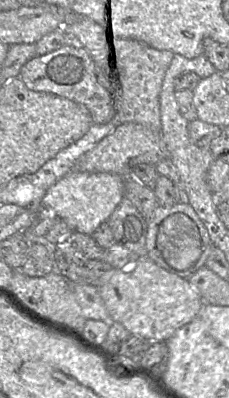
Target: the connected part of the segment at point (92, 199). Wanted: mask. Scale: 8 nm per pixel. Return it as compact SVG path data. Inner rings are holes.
M72 170L51 186L42 199L42 208L54 212L75 231L91 235L125 198L125 178L113 173L88 173Z

